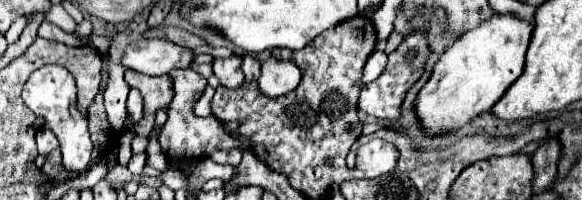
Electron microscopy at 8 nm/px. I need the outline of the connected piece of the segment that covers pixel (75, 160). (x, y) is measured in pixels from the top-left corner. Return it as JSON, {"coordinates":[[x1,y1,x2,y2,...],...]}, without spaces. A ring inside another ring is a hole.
{"coordinates":[[58,65,40,67,26,81,26,85,22,89,22,101,38,117,42,117,44,127,50,129,56,135,56,139,60,143,60,149,62,149,64,167,74,171,74,173,84,173,88,163,90,163,92,141,90,141,90,133,88,133,86,115,80,113,78,107,76,107,76,83,74,83,74,77,64,67,58,67]]}

